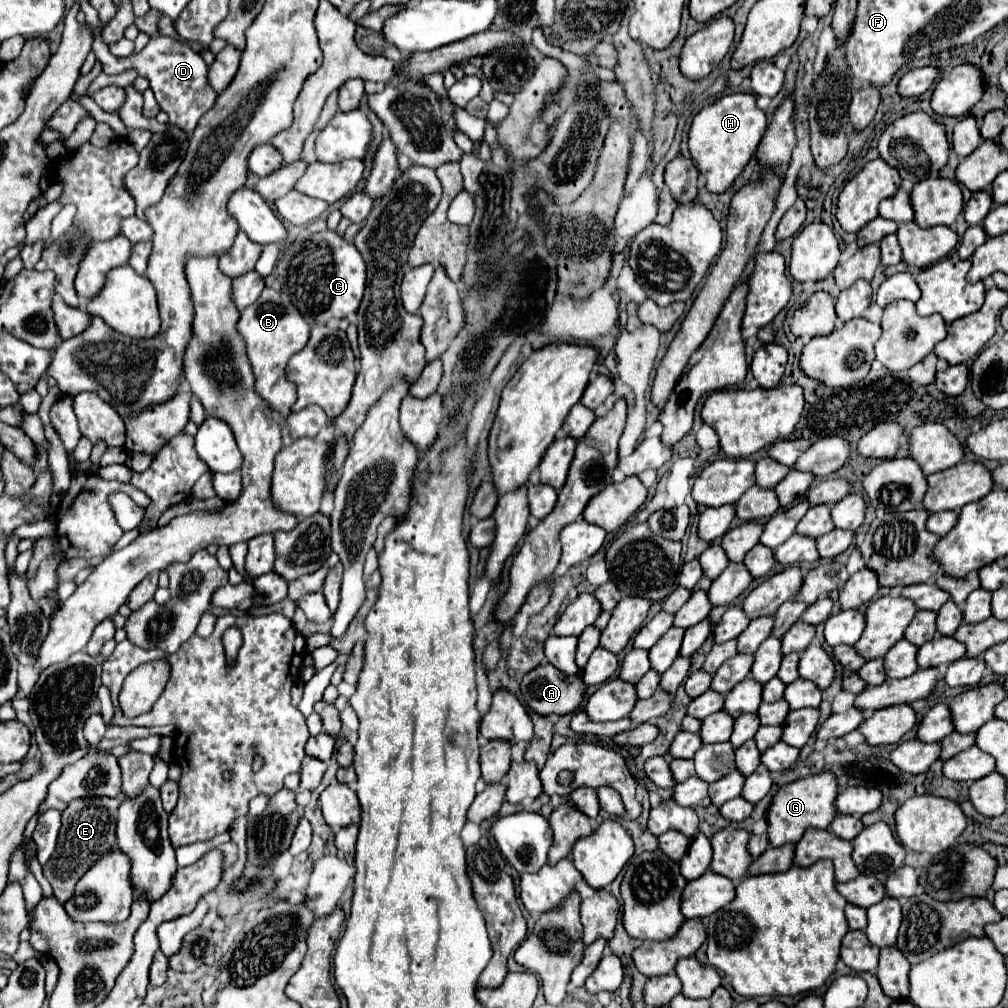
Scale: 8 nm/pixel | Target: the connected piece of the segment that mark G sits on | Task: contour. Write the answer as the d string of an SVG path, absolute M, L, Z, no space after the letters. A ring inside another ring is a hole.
M830 772L808 776L808 778L782 786L778 794L774 796L768 808L768 816L766 816L770 844L782 846L786 842L798 842L808 826L822 828L822 830L828 828L828 824L836 816L836 806L834 806L836 794L838 794L838 784L836 784L834 774Z

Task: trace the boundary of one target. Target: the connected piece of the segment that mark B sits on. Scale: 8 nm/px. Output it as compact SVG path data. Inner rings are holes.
M264 288L260 298L242 310L238 332L242 334L248 346L248 358L256 374L256 392L274 410L280 410L284 416L288 416L290 406L296 400L296 388L286 378L286 364L296 352L300 352L306 346L310 338L310 326L306 324L298 308L286 298L282 298L282 292L274 288Z

